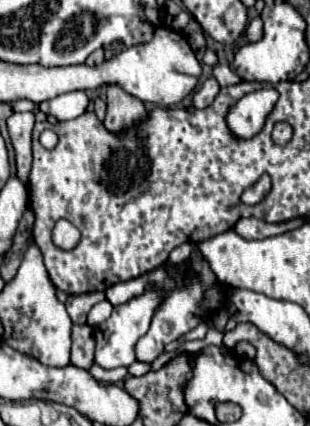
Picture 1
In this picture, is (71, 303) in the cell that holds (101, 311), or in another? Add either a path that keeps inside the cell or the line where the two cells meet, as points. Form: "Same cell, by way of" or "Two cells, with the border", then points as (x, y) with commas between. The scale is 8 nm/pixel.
Two cells, with the border (87, 324), (87, 313), (91, 310), (91, 307), (93, 307), (93, 305), (96, 305), (97, 303), (100, 303), (101, 301), (104, 301), (106, 298)

